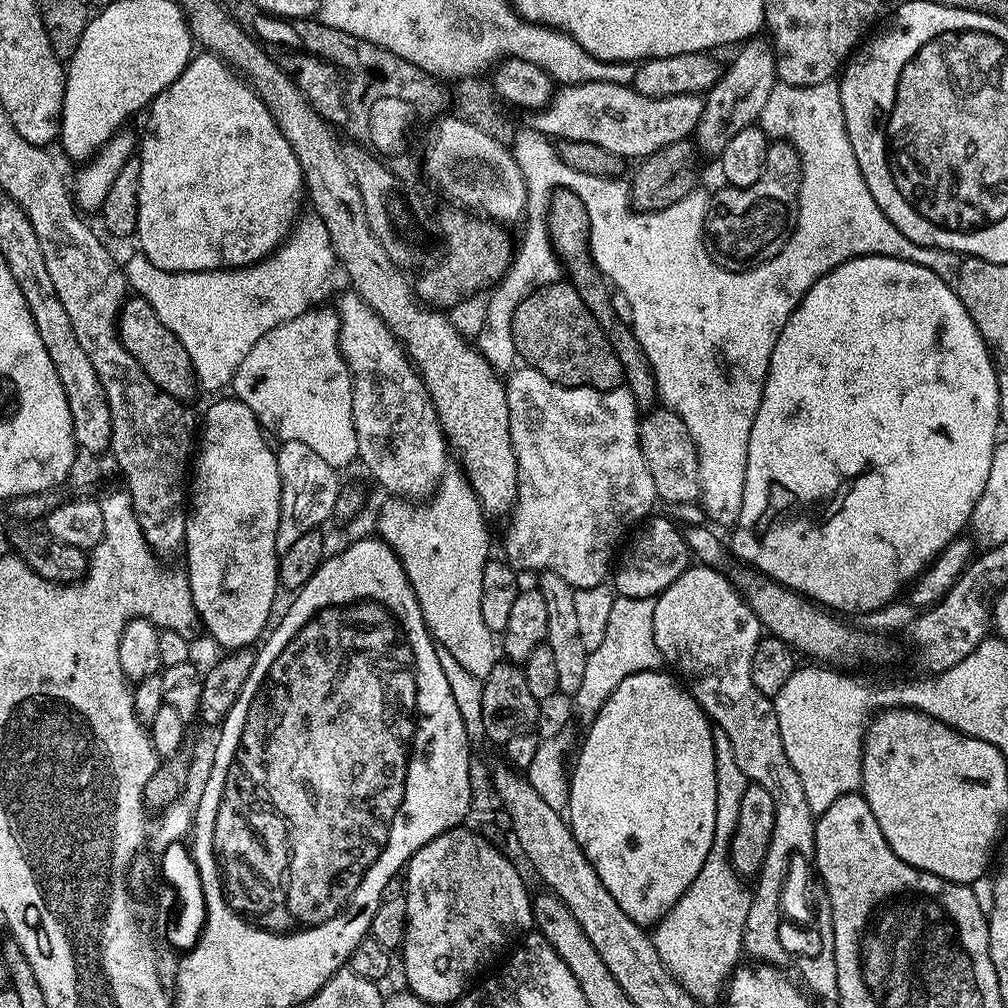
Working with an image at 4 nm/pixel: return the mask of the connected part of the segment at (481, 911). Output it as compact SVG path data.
M468 826L451 828L426 842L409 858L406 876L407 872L408 925L402 945L405 985L407 991L434 1006L450 1006L512 939L523 937L533 927L533 897L528 896L519 870Z

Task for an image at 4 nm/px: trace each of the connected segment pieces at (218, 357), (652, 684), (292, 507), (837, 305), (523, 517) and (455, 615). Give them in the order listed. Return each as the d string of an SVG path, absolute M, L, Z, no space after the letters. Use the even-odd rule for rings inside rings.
M315 214L301 215L287 240L265 260L257 264L248 264L245 268L219 268L205 272L167 272L150 262L142 254L135 254L126 263L126 279L129 289L141 296L150 306L154 306L154 314L162 318L164 325L186 346L186 354L190 354L192 369L196 375L197 385L208 392L216 392L219 388L227 389L232 383L238 366L242 366L242 358L250 354L254 342L262 338L276 324L284 320L298 318L303 312L311 312L321 303L320 300L328 292L328 279L332 276L332 267L338 261L330 236L322 218Z
M649 670L639 672L626 678L610 694L610 698L600 708L595 720L587 725L588 733L584 736L584 745L576 756L576 769L570 772L568 786L568 806L566 819L572 829L578 846L586 854L586 858L594 866L598 878L602 878L602 886L622 906L622 910L635 924L641 926L655 925L682 898L682 894L698 878L698 870L702 870L702 862L706 862L706 854L710 854L710 846L714 842L716 827L714 818L718 814L718 786L716 785L716 759L714 758L713 723L700 708L700 703L692 697L692 693L675 675L667 671Z
M283 441L275 449L278 462L278 474L282 494L280 495L280 521L276 531L277 553L290 550L302 534L317 531L324 519L331 517L336 501L342 495L337 469L332 468L323 458L318 458L310 446L302 446L302 442Z
M856 256L842 262L810 286L774 342L764 393L754 426L750 426L742 510L731 529L731 555L740 559L741 565L836 614L863 614L891 604L901 595L901 588L907 589L938 553L969 527L974 506L986 490L986 478L990 478L992 451L998 443L997 424L996 365L970 314L966 314L966 306L956 297L955 287L926 266L896 256Z
M527 366L517 367L512 374L512 377L507 377L504 389L510 414L510 442L514 446L514 458L516 459L516 502L512 505L512 511L506 520L508 529L504 532L505 553L503 552L503 555L508 563L517 569L536 568L535 570L553 572L558 574L558 578L566 578L566 582L570 582L570 586L574 589L597 588L599 584L609 579L607 577L608 567L612 564L616 543L623 538L624 531L631 524L638 523L640 519L643 521L649 515L647 512L651 510L652 503L657 503L658 500L654 490L654 478L650 478L650 470L646 470L646 462L642 458L640 420L636 403L627 388L623 386L611 388L605 392L597 388L567 388L564 384L552 383L550 378L546 378L546 374Z
M460 470L445 471L444 477L440 479L440 487L432 493L427 502L412 503L403 498L388 498L388 501L380 508L380 517L376 520L376 528L379 539L385 540L390 547L392 547L392 555L398 557L402 562L402 566L406 570L406 578L410 582L410 586L414 590L414 594L418 598L418 606L422 610L422 618L426 622L429 632L432 633L432 639L439 647L450 650L450 655L461 664L465 670L470 670L470 674L479 676L481 678L490 674L490 670L498 662L498 644L494 641L493 632L485 626L482 622L482 570L486 566L486 562L490 559L490 552L488 552L488 528L486 517L480 510L480 503L475 494L473 494L472 487L469 486L467 480L464 479L464 473Z

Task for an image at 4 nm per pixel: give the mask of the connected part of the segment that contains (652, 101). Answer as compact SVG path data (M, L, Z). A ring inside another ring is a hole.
M581 80L557 87L549 103L544 108L531 113L530 128L531 131L541 132L542 135L556 142L561 140L594 142L594 146L602 146L602 150L610 150L610 154L621 157L625 161L639 162L645 156L662 150L662 146L670 146L670 142L689 139L695 133L699 118L702 116L703 104L704 96L695 92L666 98L650 98L638 94L635 88L626 84Z

